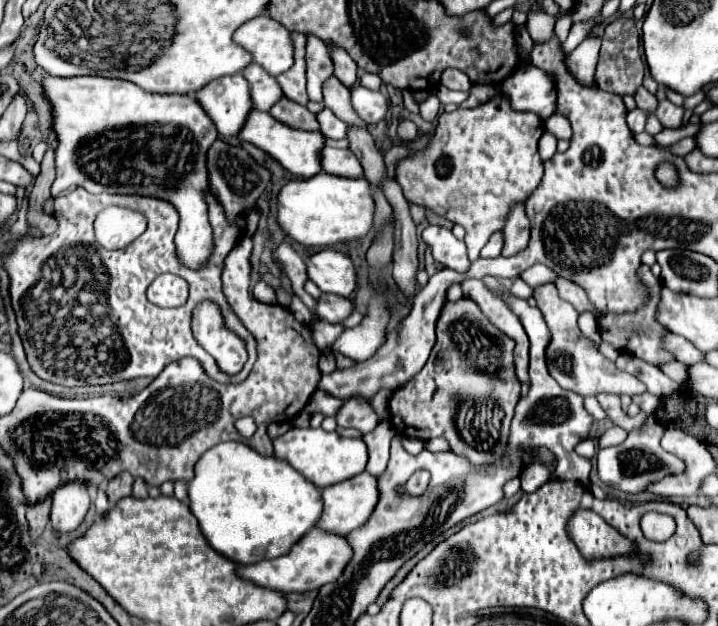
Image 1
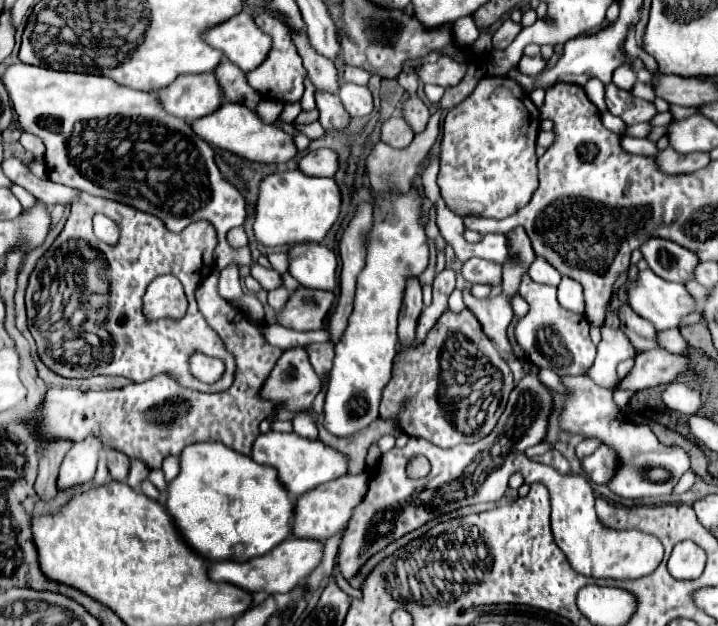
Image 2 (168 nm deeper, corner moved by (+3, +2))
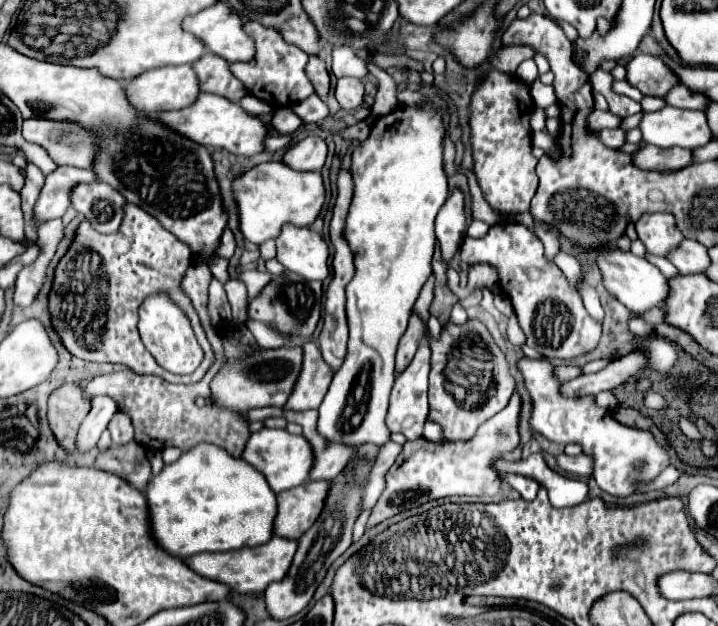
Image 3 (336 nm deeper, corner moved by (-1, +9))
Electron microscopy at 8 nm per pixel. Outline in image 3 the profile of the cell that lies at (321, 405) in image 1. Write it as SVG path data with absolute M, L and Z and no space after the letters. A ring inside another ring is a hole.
M306 341L302 351L304 357L300 377L296 379L296 389L292 389L292 397L288 397L282 409L318 409L332 381L332 369L324 363L318 345L314 341Z

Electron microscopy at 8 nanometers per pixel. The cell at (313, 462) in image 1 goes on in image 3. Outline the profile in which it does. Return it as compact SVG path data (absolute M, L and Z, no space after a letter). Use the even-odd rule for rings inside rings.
M266 427L250 435L248 445L244 447L242 459L266 477L274 493L282 493L286 489L302 485L308 479L312 463L314 463L312 449L308 441L304 441L302 435L290 435L286 429L266 429Z

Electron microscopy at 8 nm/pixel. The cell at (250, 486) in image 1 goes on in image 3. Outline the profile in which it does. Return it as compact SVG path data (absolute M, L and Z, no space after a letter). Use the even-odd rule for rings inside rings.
M200 443L182 453L176 463L164 465L158 475L150 477L144 495L156 543L182 559L204 551L256 547L272 537L276 495L264 475L216 445Z

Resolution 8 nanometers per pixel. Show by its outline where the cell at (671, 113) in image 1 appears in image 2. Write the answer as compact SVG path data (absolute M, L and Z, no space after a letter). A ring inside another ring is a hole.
M614 84L606 86L606 104L608 104L608 112L622 118L628 126L638 122L650 122L658 114L652 102L636 98L630 92L616 88Z

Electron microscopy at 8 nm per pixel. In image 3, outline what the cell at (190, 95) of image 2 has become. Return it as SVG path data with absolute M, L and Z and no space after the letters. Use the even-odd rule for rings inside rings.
M178 65L178 67L160 67L160 69L148 69L140 73L140 77L132 77L132 81L124 81L126 97L136 105L140 111L172 111L172 109L184 109L194 103L198 97L198 79L192 71L192 65Z

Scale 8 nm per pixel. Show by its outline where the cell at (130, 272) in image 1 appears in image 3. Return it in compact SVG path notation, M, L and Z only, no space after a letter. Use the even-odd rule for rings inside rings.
M132 203L126 205L124 221L122 221L120 231L115 235L101 235L90 225L88 220L83 220L77 228L73 243L55 269L53 286L48 294L48 309L52 313L54 329L62 337L66 349L72 355L76 355L84 361L120 363L120 365L126 365L128 369L132 369L136 373L152 373L152 375L158 375L158 377L162 377L170 383L196 383L204 377L208 367L214 363L214 353L212 353L210 343L204 335L200 319L198 319L194 307L190 305L190 299L180 291L180 281L184 277L184 271L188 269L188 263L192 263L190 247L180 243L170 231L166 231L162 225L158 225L158 221L152 215L144 213L138 205L132 205ZM87 251L98 253L100 259L102 259L104 273L106 273L106 279L108 279L108 293L106 293L108 311L106 311L106 325L102 327L96 343L90 341L90 345L80 345L80 341L86 341L86 339L80 339L80 331L76 331L74 325L64 325L64 317L66 317L65 298L70 292L70 287L68 287L70 283L66 283L66 281L72 280L72 277L70 277L72 270L69 269L69 265L80 253ZM152 293L166 293L176 305L180 305L180 309L184 309L184 315L190 319L190 325L196 333L196 339L198 339L198 343L204 351L204 361L198 367L198 375L168 373L166 369L162 369L156 363L154 357L144 347L144 343L140 341L140 333L138 333L138 327L136 327L138 325L138 307Z

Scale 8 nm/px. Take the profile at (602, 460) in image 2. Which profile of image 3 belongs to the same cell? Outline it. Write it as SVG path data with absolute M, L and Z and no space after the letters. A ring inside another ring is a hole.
M560 453L556 457L556 465L560 469L574 473L574 475L580 475L580 477L590 477L590 473L592 473L592 457L588 457L588 455L584 457L584 453L578 457L568 457L568 455Z

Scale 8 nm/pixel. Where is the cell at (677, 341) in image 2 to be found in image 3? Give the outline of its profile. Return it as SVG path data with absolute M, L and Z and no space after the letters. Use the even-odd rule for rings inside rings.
M632 317L630 323L628 323L628 329L638 335L638 337L644 337L644 335L650 335L652 333L652 327L648 323L644 323L640 317Z

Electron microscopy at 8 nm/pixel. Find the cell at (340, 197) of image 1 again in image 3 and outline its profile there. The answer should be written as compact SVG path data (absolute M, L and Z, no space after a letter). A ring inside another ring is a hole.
M268 161L252 167L232 181L232 195L238 207L238 221L244 241L260 245L276 239L284 223L298 227L312 225L324 203L324 185L318 171L294 171L282 161Z

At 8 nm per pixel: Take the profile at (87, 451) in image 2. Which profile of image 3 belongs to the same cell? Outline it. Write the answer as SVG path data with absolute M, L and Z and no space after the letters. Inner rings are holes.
M100 395L100 397L92 399L92 409L90 409L88 417L84 419L84 423L80 425L80 433L78 433L78 441L76 441L78 451L86 453L98 443L102 431L108 427L110 419L116 411L118 411L118 405L116 405L116 401L112 401L112 397Z

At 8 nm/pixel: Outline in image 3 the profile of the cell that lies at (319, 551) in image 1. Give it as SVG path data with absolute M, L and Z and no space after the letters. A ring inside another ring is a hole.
M272 537L272 541L256 545L256 549L236 549L232 553L200 553L196 557L186 557L184 563L198 575L228 585L234 593L262 593L272 581L280 581L286 575L296 547L296 541Z

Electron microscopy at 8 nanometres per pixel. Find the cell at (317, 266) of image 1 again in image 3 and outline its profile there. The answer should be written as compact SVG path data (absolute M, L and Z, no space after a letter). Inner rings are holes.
M284 225L276 239L276 259L304 279L324 281L328 277L328 245L310 227Z

